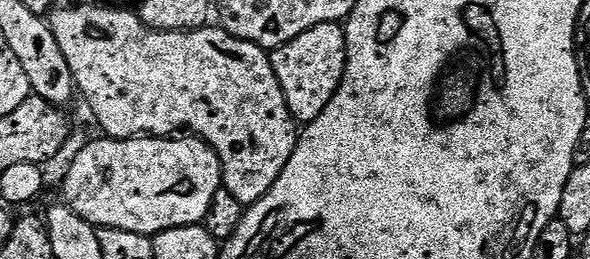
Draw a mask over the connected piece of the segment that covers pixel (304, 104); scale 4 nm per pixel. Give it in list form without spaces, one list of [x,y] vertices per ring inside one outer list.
[[[323,23],[306,29],[294,41],[277,47],[270,55],[272,68],[282,85],[286,105],[297,124],[313,123],[324,112],[344,79],[348,60],[348,36],[340,23]]]

